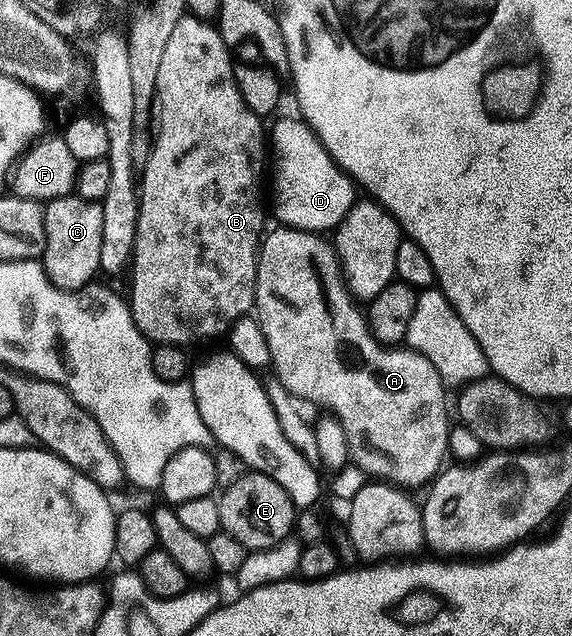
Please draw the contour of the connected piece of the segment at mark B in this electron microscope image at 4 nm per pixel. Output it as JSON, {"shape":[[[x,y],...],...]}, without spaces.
{"shape":[[[185,16],[182,20],[178,20],[178,28],[174,28],[174,33],[170,35],[170,44],[166,44],[166,53],[162,56],[162,69],[158,72],[158,92],[156,93],[156,104],[154,107],[154,137],[148,152],[148,160],[143,163],[142,166],[142,181],[138,186],[140,215],[138,216],[136,246],[132,253],[130,265],[130,275],[132,274],[132,298],[130,297],[132,319],[136,327],[144,333],[144,337],[156,346],[182,346],[192,348],[195,342],[208,342],[211,338],[220,337],[220,339],[223,339],[225,335],[231,331],[232,326],[238,324],[238,320],[249,317],[256,308],[256,281],[258,280],[258,268],[260,267],[260,248],[262,239],[266,234],[266,229],[264,230],[264,154],[266,158],[266,126],[257,114],[250,112],[246,100],[242,100],[242,92],[236,83],[238,70],[237,67],[232,67],[232,54],[233,51],[222,40],[219,29],[217,29],[211,21]]]}

